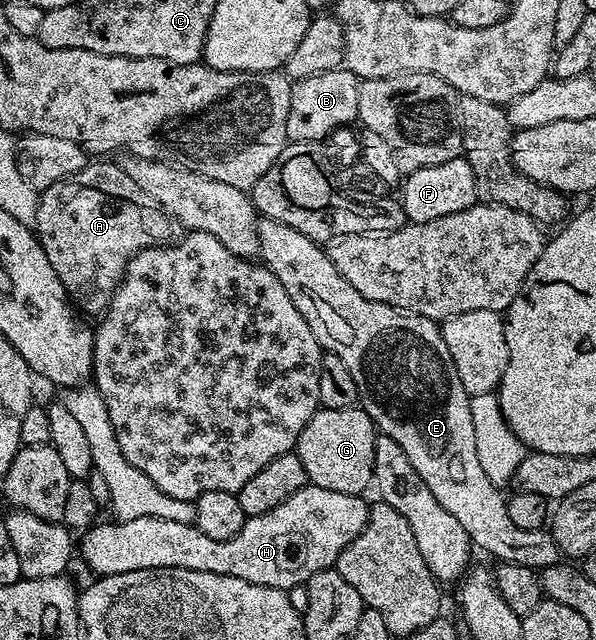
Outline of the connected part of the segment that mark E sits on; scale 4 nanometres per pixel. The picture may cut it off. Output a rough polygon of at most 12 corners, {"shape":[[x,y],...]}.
{"shape":[[294,226],[259,259],[359,407],[502,564],[561,563],[478,458],[441,325],[358,294]]}

